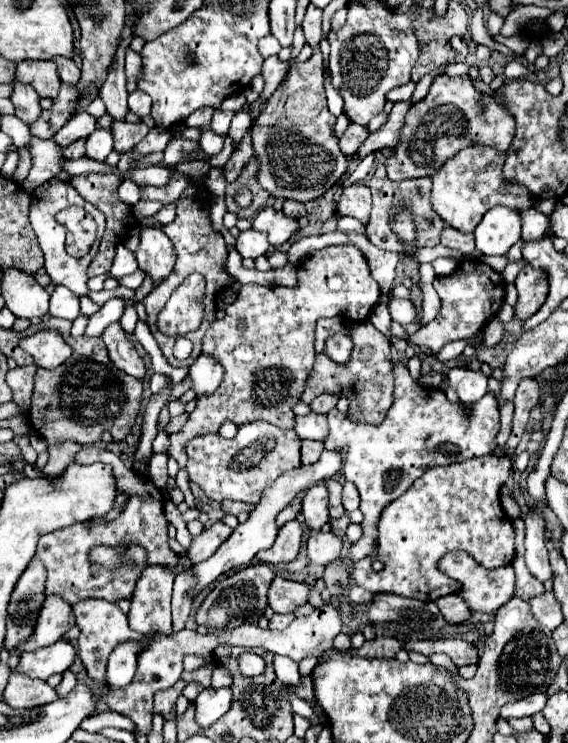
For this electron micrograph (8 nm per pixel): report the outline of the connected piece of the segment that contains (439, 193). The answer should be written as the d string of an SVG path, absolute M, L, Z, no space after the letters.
M474 143L458 151L454 157L446 159L446 163L432 175L432 209L450 227L462 233L472 233L476 225L482 221L484 213L496 205L508 205L518 211L532 207L536 203L534 195L524 185L508 181L502 175L504 163L504 151L496 151L494 147L486 147L480 143Z

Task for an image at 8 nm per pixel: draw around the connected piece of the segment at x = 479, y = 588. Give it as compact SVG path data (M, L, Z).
M450 551L438 561L438 569L444 575L448 575L450 579L462 583L462 591L458 595L468 601L472 611L492 613L492 611L498 611L498 607L502 607L504 603L508 603L514 597L516 575L514 575L512 565L504 565L502 569L490 571L490 569L482 569L482 565L478 565L466 551Z

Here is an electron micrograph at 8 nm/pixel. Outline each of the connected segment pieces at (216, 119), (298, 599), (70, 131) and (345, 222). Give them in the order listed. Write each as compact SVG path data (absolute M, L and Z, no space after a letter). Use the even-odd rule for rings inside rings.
M214 111L211 120L212 130L222 137L228 135L228 129L230 126L230 121L234 117L234 111Z
M274 577L268 591L268 605L276 613L294 613L300 605L308 603L310 587L306 583L296 583L290 579Z
M80 111L52 139L58 147L64 149L70 143L74 143L76 139L86 139L94 131L94 125L96 125L96 119L92 115L88 115L86 111Z
M342 217L338 223L338 230L342 232L354 231L368 238L366 226L362 225L357 219L352 217Z

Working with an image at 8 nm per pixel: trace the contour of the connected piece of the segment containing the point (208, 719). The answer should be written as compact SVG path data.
M222 687L222 689L204 689L196 701L196 723L202 727L210 727L214 721L218 721L232 705L232 689Z

